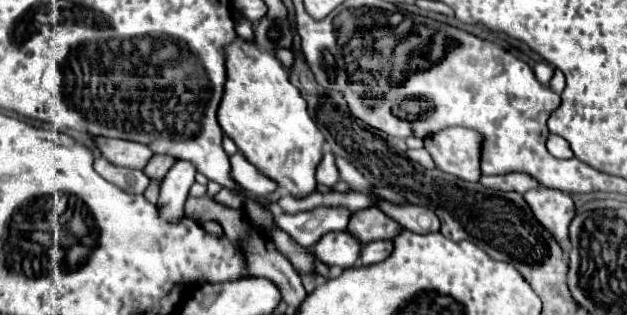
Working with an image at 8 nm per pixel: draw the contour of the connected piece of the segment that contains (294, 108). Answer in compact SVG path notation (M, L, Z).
M236 38L224 46L226 84L218 108L218 122L249 162L258 164L266 176L274 176L292 196L308 196L316 190L316 166L322 160L324 136L306 112L306 100L290 82L288 72L270 52Z

